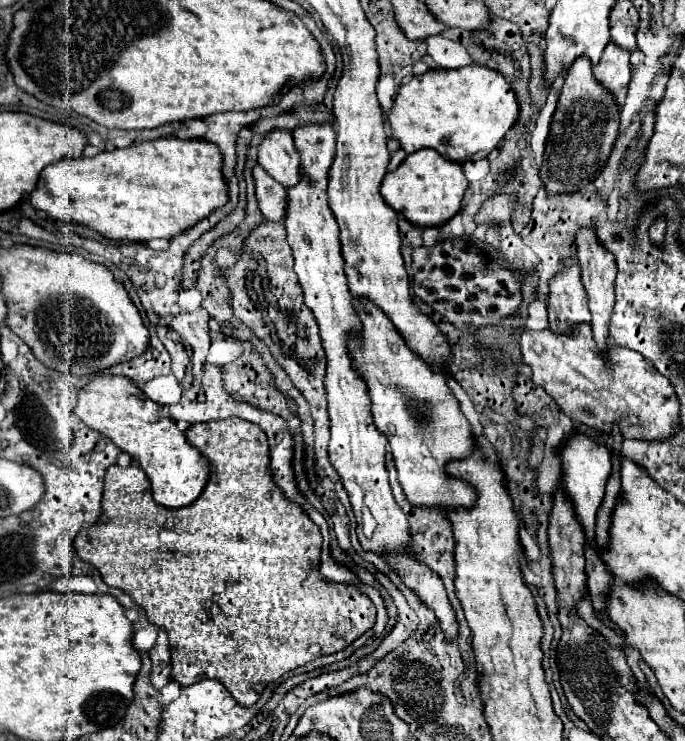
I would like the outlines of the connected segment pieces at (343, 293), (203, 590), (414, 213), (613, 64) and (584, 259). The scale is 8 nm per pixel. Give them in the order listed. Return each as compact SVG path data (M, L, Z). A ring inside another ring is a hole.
M333 124L297 128L297 136L293 136L293 140L301 154L301 170L305 172L305 178L297 186L287 190L289 212L285 216L285 228L287 228L289 246L295 256L295 272L305 292L305 304L311 308L319 324L319 336L327 354L325 388L327 388L329 418L331 418L329 458L335 470L339 472L345 490L349 492L351 506L359 522L357 536L361 546L365 550L375 550L383 554L385 560L389 560L395 566L397 574L405 580L405 584L417 592L417 596L425 602L427 608L435 612L447 640L453 640L457 634L457 618L453 606L447 600L447 592L443 588L441 578L431 568L425 568L425 564L413 560L413 556L405 552L405 548L409 546L409 524L407 524L407 516L395 504L387 480L387 468L385 468L387 438L385 434L377 432L377 428L373 426L369 390L361 374L353 368L353 358L349 352L349 336L351 334L357 336L361 332L361 320L353 310L351 304L353 296L347 288L345 272L343 272L339 226L327 204L327 174L335 158ZM361 508L363 528L361 528Z
M225 418L225 420L215 420L215 422L193 424L187 430L187 440L195 448L199 448L207 456L207 460L211 462L211 478L203 490L203 496L197 502L193 502L191 506L185 506L185 508L179 508L173 512L157 512L157 503L152 497L150 482L145 472L137 464L131 464L127 468L121 468L115 464L107 470L107 476L105 476L103 512L101 512L97 524L93 524L93 528L81 530L77 534L75 552L81 560L93 564L101 572L105 584L125 590L147 612L149 622L167 630L169 642L171 642L171 666L173 666L171 676L173 676L173 680L177 680L181 686L191 686L191 684L201 682L205 678L215 678L233 694L233 698L239 704L249 706L259 700L259 696L267 684L279 680L283 674L311 662L317 656L339 652L339 650L347 648L353 640L363 636L367 630L371 630L375 624L375 606L369 600L369 596L363 594L357 586L333 584L333 582L325 580L325 576L319 572L321 544L323 544L319 526L303 512L303 508L297 502L285 498L283 490L273 482L273 476L269 472L271 464L269 464L267 436L257 424L251 424L241 418Z
M417 150L409 154L401 166L389 172L381 184L381 194L385 202L395 208L403 218L407 218L415 226L441 226L449 218L453 218L461 210L461 202L465 196L469 182L465 180L461 164L453 160L445 160L439 152Z
M611 40L609 46L605 48L599 64L593 66L593 74L597 76L597 80L601 84L605 84L605 88L609 88L609 92L613 92L613 96L617 96L617 102L623 106L625 96L627 96L627 86L631 80L629 52L619 48Z
M579 230L581 236L577 238L575 250L577 250L577 260L579 260L579 268L581 268L581 282L587 290L589 296L589 310L593 314L593 336L595 342L599 346L599 350L605 354L607 352L607 338L609 338L609 320L611 320L611 312L615 306L615 274L617 274L617 264L615 264L615 256L611 252L607 252L593 230Z

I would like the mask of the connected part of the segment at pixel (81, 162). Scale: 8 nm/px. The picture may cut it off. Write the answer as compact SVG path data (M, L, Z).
M159 138L153 142L139 142L129 148L99 152L93 158L71 158L49 164L29 196L33 208L47 212L55 220L73 220L111 240L147 242L153 238L173 238L183 230L193 228L199 220L207 218L213 210L229 200L227 180L223 176L221 150L197 138Z

